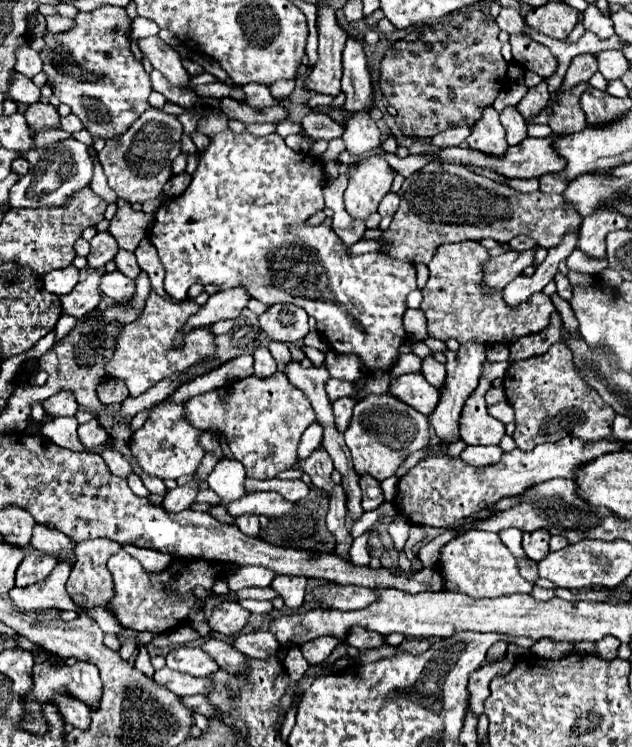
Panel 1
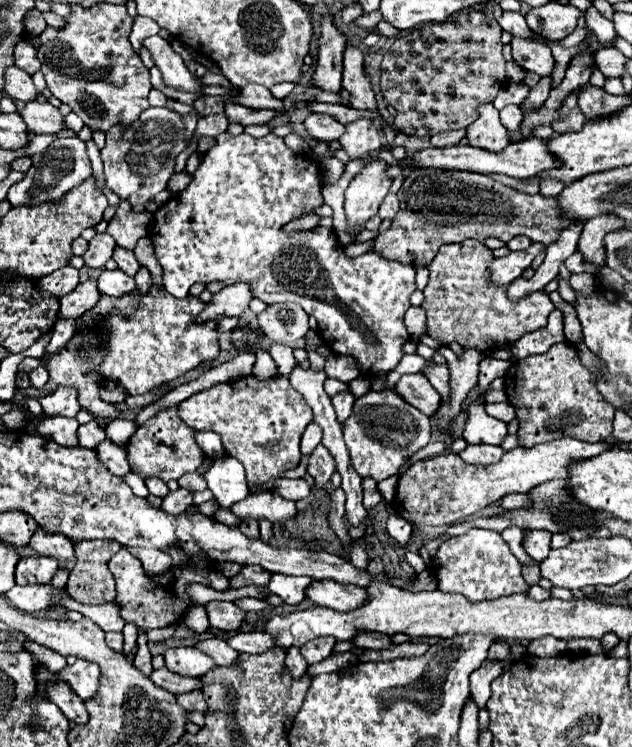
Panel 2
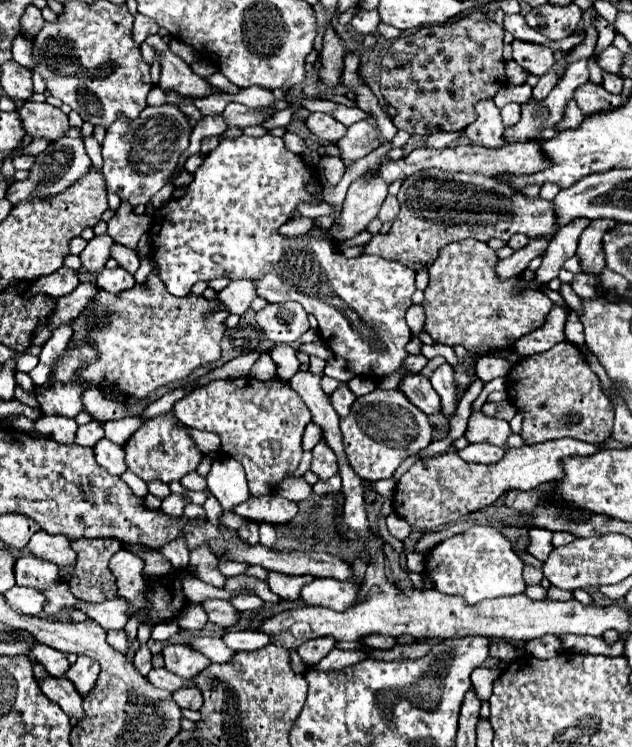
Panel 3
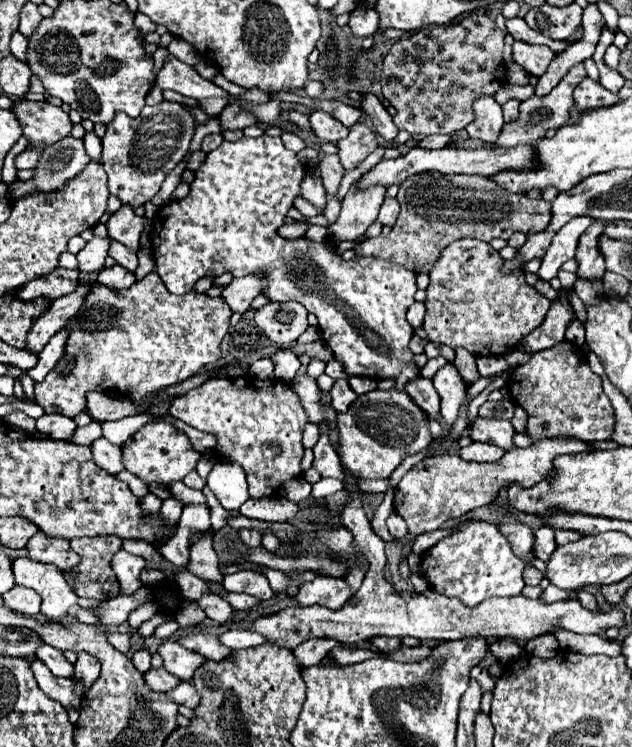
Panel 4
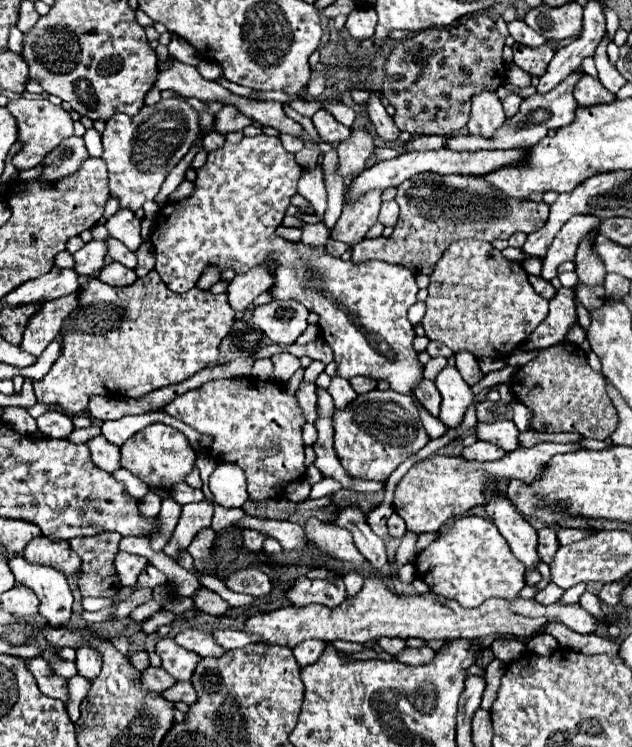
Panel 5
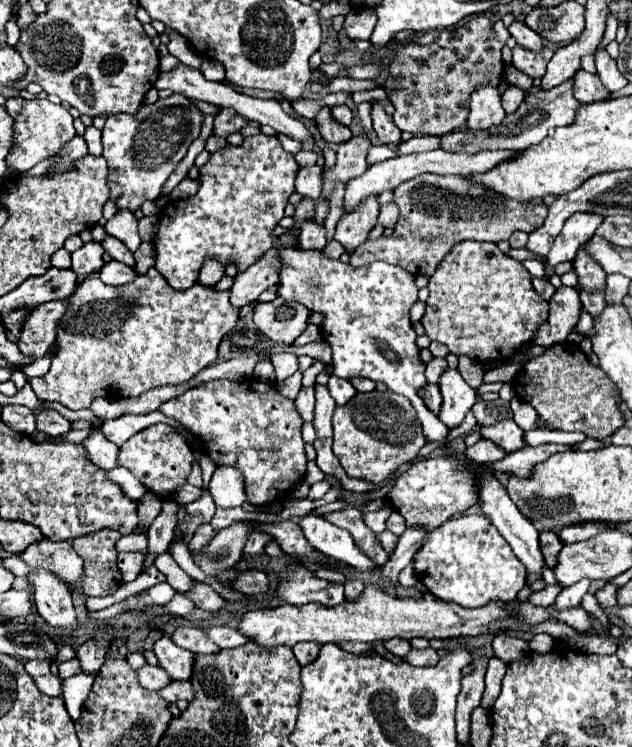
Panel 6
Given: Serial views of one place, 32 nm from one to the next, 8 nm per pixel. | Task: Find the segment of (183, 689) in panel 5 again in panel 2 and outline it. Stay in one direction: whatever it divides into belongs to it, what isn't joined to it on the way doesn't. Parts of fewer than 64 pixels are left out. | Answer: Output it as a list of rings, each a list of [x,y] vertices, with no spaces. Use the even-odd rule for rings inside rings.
[[[202,692],[176,694],[176,700],[178,700],[178,704],[180,704],[184,710],[198,710],[198,712],[204,712],[204,710],[206,710],[206,702],[204,702],[204,698],[202,698]]]

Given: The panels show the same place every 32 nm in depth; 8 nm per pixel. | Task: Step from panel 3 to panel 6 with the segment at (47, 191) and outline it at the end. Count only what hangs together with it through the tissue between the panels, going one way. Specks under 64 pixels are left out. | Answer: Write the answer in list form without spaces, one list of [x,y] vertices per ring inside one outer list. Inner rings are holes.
[[[74,136],[74,138],[66,144],[66,148],[58,152],[60,162],[58,162],[56,168],[52,168],[52,172],[60,172],[60,170],[64,170],[64,168],[70,168],[74,160],[78,160],[78,158],[82,158],[82,156],[86,156],[86,154],[88,154],[88,146],[86,146],[84,136]]]

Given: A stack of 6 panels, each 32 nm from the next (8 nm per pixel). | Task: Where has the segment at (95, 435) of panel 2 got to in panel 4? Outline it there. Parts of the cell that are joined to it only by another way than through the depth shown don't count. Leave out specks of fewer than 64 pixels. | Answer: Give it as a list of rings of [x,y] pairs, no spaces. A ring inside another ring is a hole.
[[[92,420],[88,426],[84,428],[76,428],[74,432],[74,444],[92,444],[96,438],[100,436],[100,424],[96,420]]]

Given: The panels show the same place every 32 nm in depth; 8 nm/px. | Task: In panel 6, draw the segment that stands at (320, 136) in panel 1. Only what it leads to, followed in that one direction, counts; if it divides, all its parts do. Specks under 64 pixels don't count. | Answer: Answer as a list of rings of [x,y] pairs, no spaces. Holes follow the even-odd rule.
[[[324,106],[322,110],[320,110],[320,114],[316,116],[316,122],[318,122],[318,130],[320,130],[322,140],[324,140],[326,144],[342,144],[342,142],[350,140],[350,138],[352,138],[350,128],[346,128],[346,126],[342,126],[340,122],[332,120],[332,118],[330,118],[330,111],[328,106]]]

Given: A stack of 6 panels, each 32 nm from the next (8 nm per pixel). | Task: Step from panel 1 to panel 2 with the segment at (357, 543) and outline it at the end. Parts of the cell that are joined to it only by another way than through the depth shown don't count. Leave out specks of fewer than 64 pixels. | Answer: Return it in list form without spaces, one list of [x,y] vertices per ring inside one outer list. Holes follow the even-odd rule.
[[[360,540],[360,542],[352,548],[352,552],[350,552],[350,562],[352,562],[356,568],[360,568],[360,570],[364,570],[364,568],[368,566],[368,554],[366,554],[366,544],[364,544],[364,540]]]

